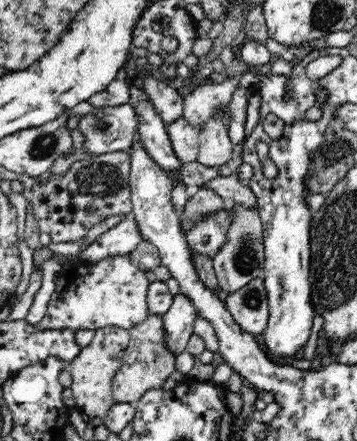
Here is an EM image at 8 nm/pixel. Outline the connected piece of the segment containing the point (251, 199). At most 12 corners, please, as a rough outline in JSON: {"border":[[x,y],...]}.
{"border":[[236,172],[198,185],[212,189],[225,203],[239,202],[256,208],[250,187],[242,185]]}

